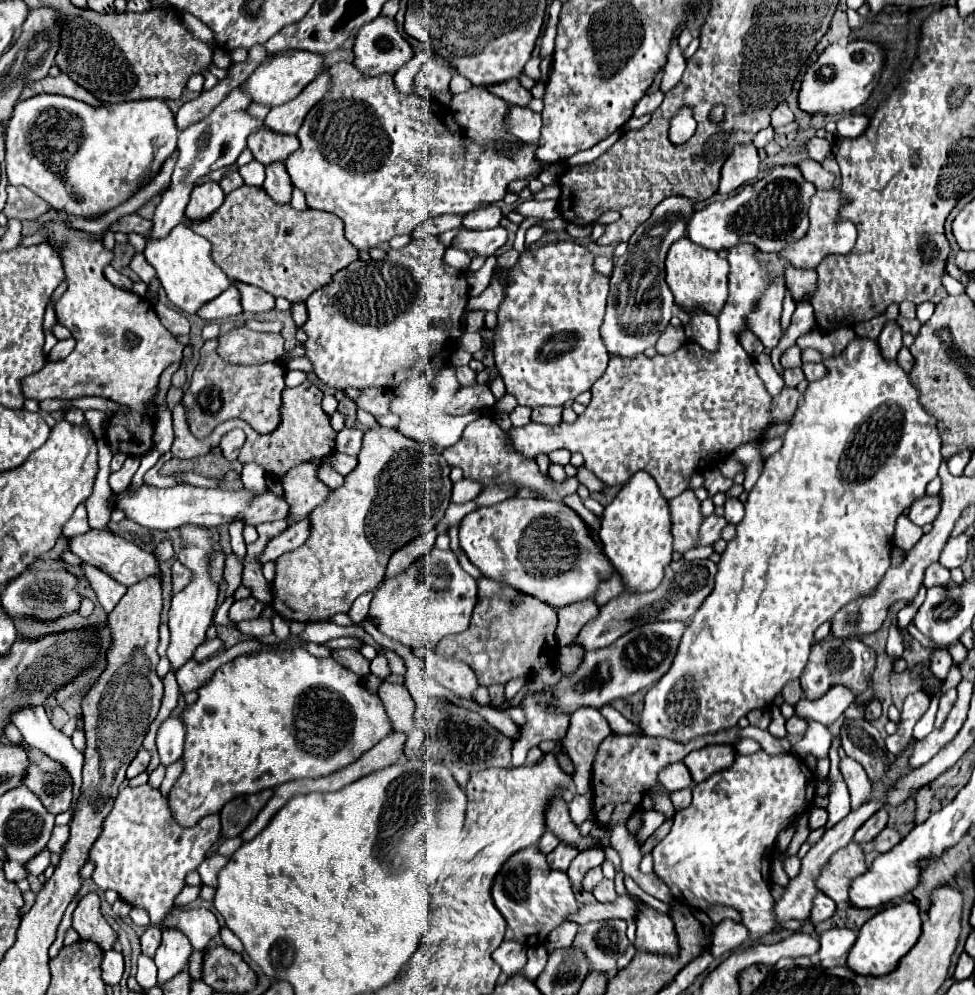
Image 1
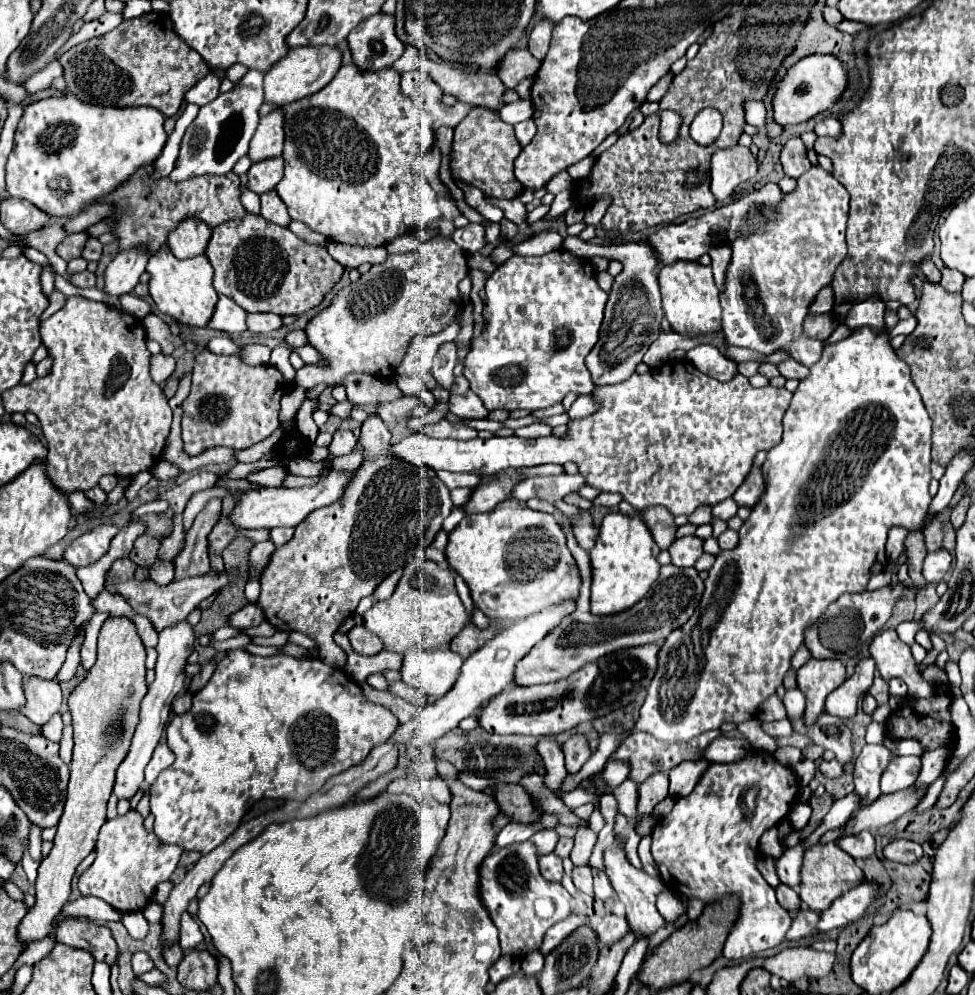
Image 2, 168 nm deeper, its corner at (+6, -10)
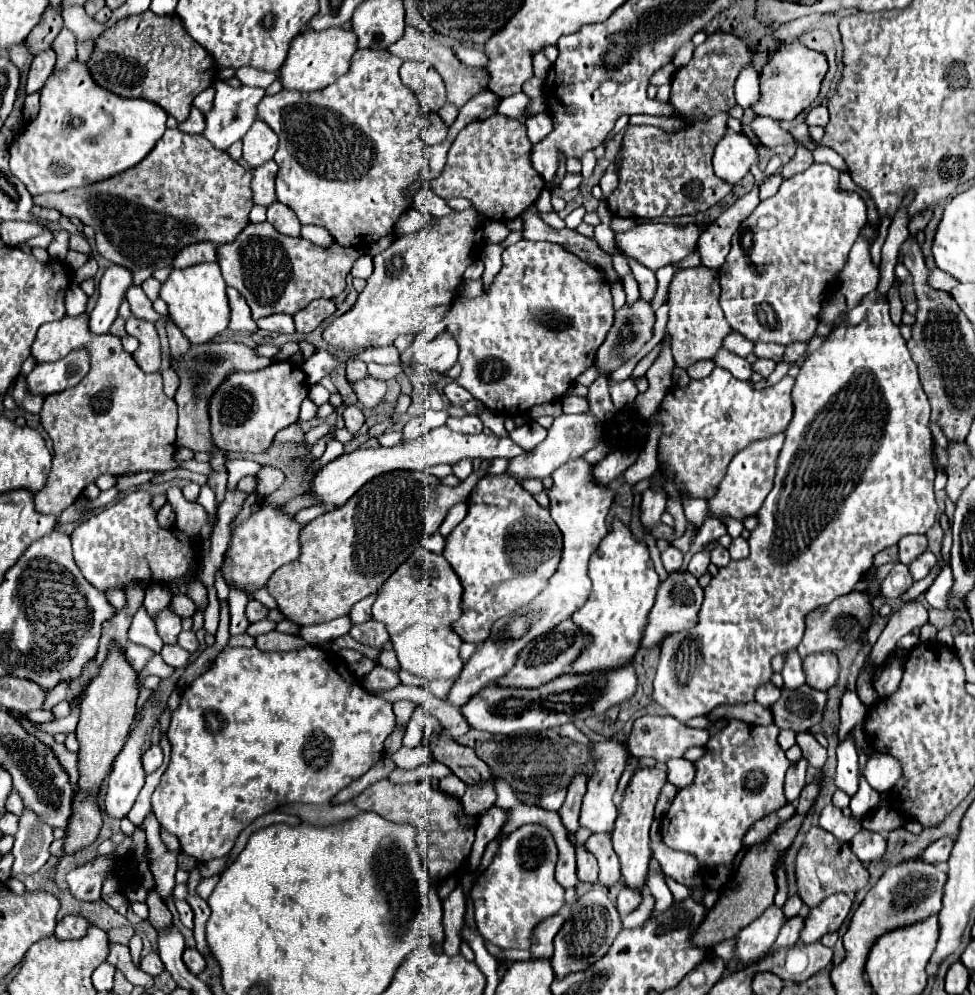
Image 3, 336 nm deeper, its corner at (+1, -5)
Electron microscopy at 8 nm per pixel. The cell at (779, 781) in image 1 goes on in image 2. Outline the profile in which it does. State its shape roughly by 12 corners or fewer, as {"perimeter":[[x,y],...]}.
{"perimeter":[[769,752],[709,764],[653,826],[671,892],[737,894],[743,960],[791,926],[757,870],[797,778]]}

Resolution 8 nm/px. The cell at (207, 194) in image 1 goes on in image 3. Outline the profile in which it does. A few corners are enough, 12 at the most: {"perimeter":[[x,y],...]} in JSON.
{"perimeter":[[210,241],[186,245],[174,267],[216,261],[216,245]]}

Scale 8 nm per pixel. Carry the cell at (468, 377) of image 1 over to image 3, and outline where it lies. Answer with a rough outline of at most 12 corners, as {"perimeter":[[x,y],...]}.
{"perimeter":[[450,333],[428,343],[424,365],[444,373],[458,359],[458,343]]}

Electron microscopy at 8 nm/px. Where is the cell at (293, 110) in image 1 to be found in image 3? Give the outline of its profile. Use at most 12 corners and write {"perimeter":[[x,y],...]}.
{"perimeter":[[256,121],[242,139],[250,167],[270,161],[278,151],[278,135]]}

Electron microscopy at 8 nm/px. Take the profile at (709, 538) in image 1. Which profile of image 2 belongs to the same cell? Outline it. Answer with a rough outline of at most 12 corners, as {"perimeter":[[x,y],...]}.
{"perimeter":[[683,536],[669,546],[671,564],[693,566],[703,540]]}

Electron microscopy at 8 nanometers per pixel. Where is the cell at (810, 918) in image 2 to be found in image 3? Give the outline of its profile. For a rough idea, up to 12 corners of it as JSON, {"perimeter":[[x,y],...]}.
{"perimeter":[[804,915],[792,917],[780,929],[772,949],[798,943]]}

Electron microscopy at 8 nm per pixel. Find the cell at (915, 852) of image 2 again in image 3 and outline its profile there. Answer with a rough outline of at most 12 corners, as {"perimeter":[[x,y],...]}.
{"perimeter":[[944,837],[922,851],[926,863],[948,861],[952,839]]}

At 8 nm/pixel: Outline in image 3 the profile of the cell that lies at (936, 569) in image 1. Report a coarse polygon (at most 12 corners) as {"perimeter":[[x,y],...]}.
{"perimeter":[[926,535],[898,541],[900,563],[910,565],[928,549]]}

